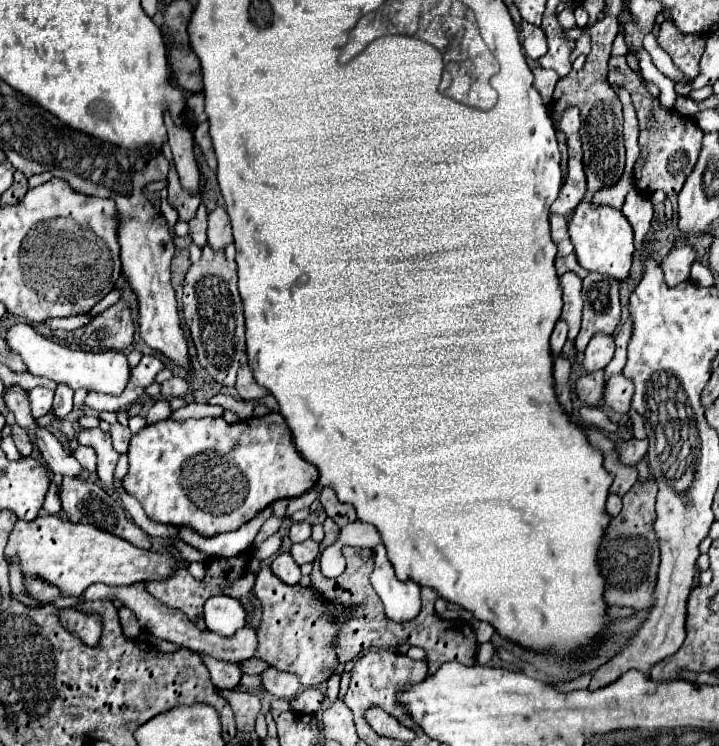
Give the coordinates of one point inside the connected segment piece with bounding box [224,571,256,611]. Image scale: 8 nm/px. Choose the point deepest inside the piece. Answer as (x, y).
(240, 589)

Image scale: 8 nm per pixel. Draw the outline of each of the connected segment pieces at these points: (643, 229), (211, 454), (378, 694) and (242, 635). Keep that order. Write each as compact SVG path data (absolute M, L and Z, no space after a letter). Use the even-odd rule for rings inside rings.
M632 188L626 196L626 204L622 206L622 214L628 218L628 222L634 228L634 246L635 252L631 267L630 277L640 279L644 259L644 242L650 232L650 222L652 222L652 202L648 194L640 192L638 188Z
M278 412L266 416L254 416L236 424L228 424L224 418L200 418L200 420L162 420L144 426L132 436L130 470L124 476L124 490L130 492L144 508L150 520L172 526L190 526L202 536L214 536L230 532L252 520L260 510L280 498L294 498L310 490L318 482L318 470L306 462L294 446L292 432Z
M378 650L378 652L368 652L362 658L358 658L354 662L352 668L352 682L350 688L344 696L344 702L350 706L352 714L354 714L354 724L356 730L372 730L372 726L366 722L364 714L372 708L378 706L384 712L388 712L390 716L398 718L404 724L404 718L408 716L408 710L396 702L396 696L400 692L404 692L404 688L424 680L426 674L426 660L410 660L408 656L400 656L392 650Z
M138 582L138 584L132 584L132 586L108 586L108 584L92 584L92 588L86 588L84 594L80 596L82 600L108 600L108 602L114 602L114 600L120 600L124 602L126 608L130 608L136 618L138 618L138 624L144 632L148 634L154 634L158 638L164 638L164 640L170 640L178 646L184 646L184 648L190 648L192 652L202 652L202 654L208 654L216 660L224 660L224 662L242 662L242 660L248 660L256 654L256 648L258 648L258 640L256 640L256 630L254 628L240 628L240 632L236 632L236 636L230 636L230 638L224 638L224 636L216 636L214 632L202 632L198 630L180 610L176 608L168 608L164 604L160 604L160 600L156 600L152 594L146 592L146 584L144 582Z

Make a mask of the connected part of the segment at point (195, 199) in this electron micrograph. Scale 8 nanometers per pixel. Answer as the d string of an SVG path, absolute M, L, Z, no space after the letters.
M170 168L170 174L168 174L168 202L172 208L178 210L178 218L184 222L190 222L200 206L200 196L180 188L178 174L174 168Z

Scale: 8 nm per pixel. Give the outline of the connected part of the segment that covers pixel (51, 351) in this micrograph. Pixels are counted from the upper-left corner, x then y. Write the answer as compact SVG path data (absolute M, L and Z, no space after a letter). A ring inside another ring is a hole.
M24 322L14 324L8 330L6 342L16 354L22 356L22 360L28 366L30 374L46 376L46 378L54 380L56 384L70 386L72 390L84 388L88 392L100 392L100 394L118 396L120 392L124 392L124 388L126 388L128 380L130 380L130 366L128 366L126 354L118 352L118 350L104 350L104 352L70 350L66 346L60 346L60 344L44 338L42 334L38 334L32 326L28 326Z

